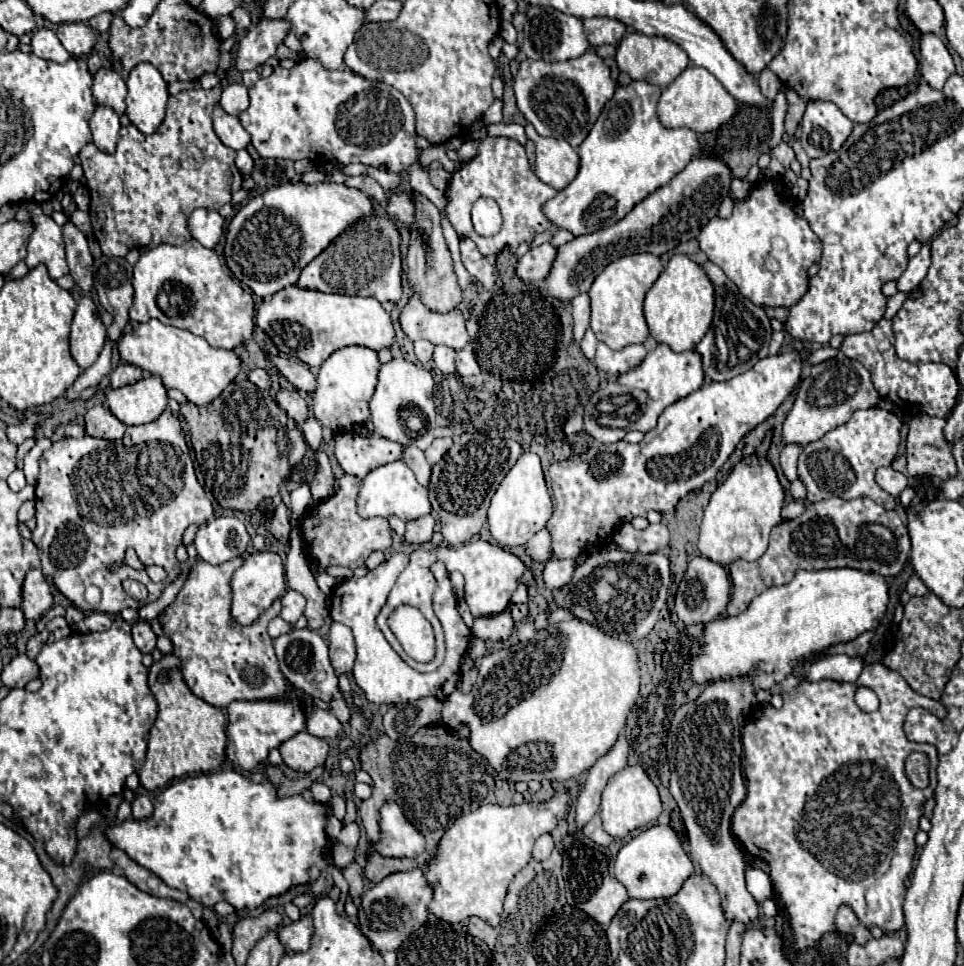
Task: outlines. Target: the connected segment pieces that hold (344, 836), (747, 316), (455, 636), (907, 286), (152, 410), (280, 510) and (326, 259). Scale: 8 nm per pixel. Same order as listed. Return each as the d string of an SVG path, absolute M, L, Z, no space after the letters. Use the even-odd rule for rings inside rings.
M352 822L342 829L342 833L335 839L330 838L329 843L334 847L337 842L342 843L352 849L357 847L360 838L360 829L356 822Z
M711 259L701 263L701 269L709 277L709 281L715 287L715 313L713 323L701 343L695 347L695 351L703 359L703 373L709 381L729 381L735 375L741 375L749 371L757 361L761 361L767 355L769 341L771 341L771 325L761 307L755 307L747 297L739 295L737 285L727 279L723 269L715 265Z
M395 553L391 555L385 563L381 563L377 569L369 571L365 577L353 577L349 581L343 581L335 591L333 591L333 599L331 599L331 621L339 621L343 625L347 625L355 637L355 649L357 649L357 659L355 659L355 667L353 667L353 677L357 687L363 691L365 699L373 705L397 705L397 703L405 703L405 701L417 701L421 697L437 697L439 701L443 701L451 691L457 689L457 683L461 679L461 659L467 653L469 647L469 639L471 639L471 631L467 629L467 625L463 623L459 611L457 611L457 601L455 601L455 593L451 589L451 581L449 581L449 571L445 569L445 565L441 561L431 565L431 573L435 575L437 583L439 583L439 619L441 625L445 627L445 643L447 643L447 663L445 667L439 667L437 673L417 673L415 669L411 669L407 663L403 663L403 659L393 651L393 647L387 643L387 639L383 637L383 633L377 629L375 625L375 617L379 615L379 611L385 605L385 597L389 595L395 579L399 577L399 573L407 567L409 563L409 555L405 553ZM335 597L341 597L341 603L335 603Z
M923 245L923 247L921 247L921 251L919 251L915 257L911 257L911 259L909 259L909 265L907 265L905 273L899 277L899 281L897 281L899 291L903 291L903 293L913 291L913 289L915 289L915 287L925 279L929 265L931 265L929 247L927 247L927 245Z
M143 377L133 385L111 389L105 407L127 427L143 425L157 419L167 409L167 389L161 377Z
M284 503L277 505L273 511L273 517L269 521L269 533L279 541L279 543L287 543L289 541L289 531L291 531L291 523L289 523L289 510Z
M371 197L371 201L373 201L373 215L371 217L363 217L363 219L359 219L359 221L355 221L351 227L347 227L321 255L317 255L303 271L301 271L301 277L299 277L299 281L297 281L297 285L299 287L305 287L305 289L317 289L317 291L323 291L323 293L345 293L345 295L359 295L359 297L375 297L379 303L385 303L385 301L399 301L401 299L401 295L403 295L403 285L401 285L401 273L403 273L403 269L401 269L401 251L399 251L399 245L401 245L401 237L399 237L399 229L397 229L397 225L395 225L395 221L385 213L385 209L383 209L383 205L379 203L379 201L375 201L373 197Z

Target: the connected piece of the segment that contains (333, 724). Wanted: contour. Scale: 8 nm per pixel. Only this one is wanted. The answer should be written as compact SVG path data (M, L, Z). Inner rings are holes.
M235 557L229 563L223 565L209 565L205 561L197 561L191 567L189 579L185 581L183 589L177 593L177 599L161 613L159 623L163 627L163 635L171 639L173 643L173 655L179 657L181 661L181 673L183 673L183 681L187 683L187 687L201 697L203 701L207 701L209 705L215 707L227 707L231 701L281 701L281 699L289 699L293 697L295 701L305 703L305 709L309 713L307 721L305 721L305 731L309 735L315 737L337 737L341 733L341 723L327 711L327 709L319 709L315 705L309 705L309 699L305 695L299 695L293 691L293 687L289 685L289 681L285 681L283 673L279 671L275 653L273 653L273 641L267 635L267 623L279 615L281 611L281 599L275 599L275 603L271 605L269 611L263 613L261 619L257 619L253 625L249 627L241 627L235 625L235 621L231 619L229 613L229 601L231 601L231 589L229 589L229 579L233 577L233 573L243 565L243 557Z

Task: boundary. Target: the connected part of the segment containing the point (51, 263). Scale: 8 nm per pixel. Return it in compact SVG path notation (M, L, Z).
M27 203L29 215L31 215L31 235L27 245L27 257L25 263L29 269L37 267L39 263L47 265L49 277L59 279L61 275L69 273L67 261L65 261L65 245L61 237L61 227L43 213L39 203Z

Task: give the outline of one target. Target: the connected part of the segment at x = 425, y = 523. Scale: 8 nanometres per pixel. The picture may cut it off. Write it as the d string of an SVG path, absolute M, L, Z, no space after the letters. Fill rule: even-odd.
M431 515L419 517L417 521L409 521L407 523L407 531L405 531L405 543L419 547L431 541L433 535L433 527L435 527L435 519Z

